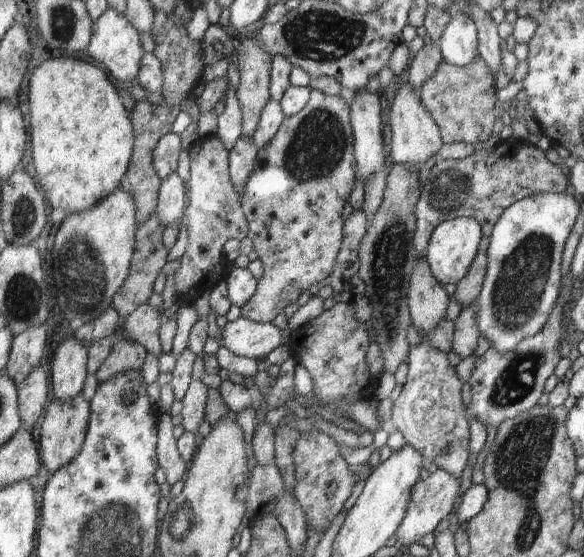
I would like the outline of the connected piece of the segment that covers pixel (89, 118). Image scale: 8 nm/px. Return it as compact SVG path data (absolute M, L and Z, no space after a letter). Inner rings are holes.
M59 56L39 64L29 80L29 108L35 179L53 209L64 210L66 216L87 210L121 186L133 152L134 130L116 87L103 69L77 58Z

